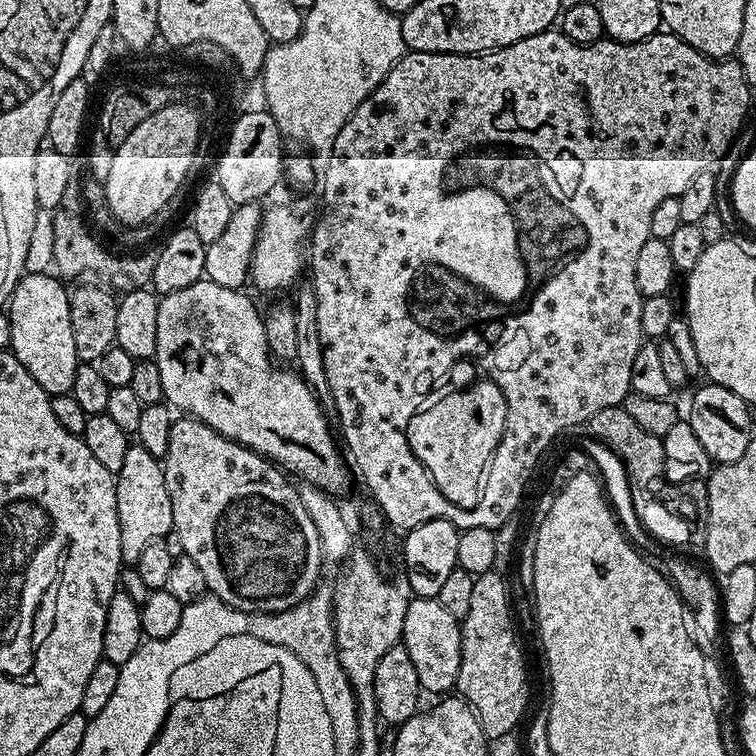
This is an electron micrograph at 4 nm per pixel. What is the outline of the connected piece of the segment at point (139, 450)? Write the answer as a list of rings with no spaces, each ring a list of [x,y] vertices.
[[[129,443],[122,470],[115,472],[120,527],[120,558],[125,565],[135,566],[148,543],[165,539],[172,532],[174,510],[170,506],[170,490],[166,490],[164,465],[140,443]]]

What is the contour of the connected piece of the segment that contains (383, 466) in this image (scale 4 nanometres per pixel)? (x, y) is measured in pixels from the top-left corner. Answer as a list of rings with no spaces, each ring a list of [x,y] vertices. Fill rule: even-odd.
[[[549,30],[549,31],[547,31],[547,32],[539,32],[539,33],[538,33],[538,34],[534,34],[534,35],[533,35],[533,36],[531,36],[531,37],[530,37],[530,38],[522,38],[522,42],[514,42],[514,43],[513,43],[513,44],[511,44],[511,45],[510,45],[510,46],[506,46],[506,47],[505,47],[505,48],[496,48],[496,49],[495,49],[495,50],[494,50],[494,51],[492,51],[492,52],[482,52],[482,53],[479,53],[479,54],[473,54],[473,55],[471,55],[471,56],[459,56],[459,55],[458,55],[458,54],[454,54],[454,53],[453,53],[453,52],[414,52],[414,51],[409,51],[409,52],[408,52],[408,53],[407,53],[407,54],[405,54],[405,55],[404,55],[404,56],[403,56],[403,57],[402,57],[402,58],[401,58],[401,60],[399,60],[399,61],[398,61],[398,62],[397,62],[397,64],[395,64],[395,66],[393,66],[393,68],[392,68],[392,69],[391,69],[391,70],[390,70],[390,74],[386,74],[386,78],[385,78],[385,79],[384,79],[384,80],[383,80],[383,81],[382,81],[382,83],[380,83],[380,85],[379,85],[379,86],[378,86],[378,87],[377,87],[377,88],[375,88],[375,89],[374,89],[374,91],[372,91],[372,92],[371,92],[371,93],[370,93],[370,95],[369,95],[369,96],[368,96],[368,97],[367,97],[367,98],[366,98],[366,99],[364,99],[364,100],[363,100],[363,102],[362,102],[362,103],[361,103],[361,104],[359,104],[359,105],[358,105],[358,106],[357,106],[357,107],[356,107],[356,109],[355,109],[355,110],[354,110],[354,114],[350,114],[350,118],[349,118],[349,119],[348,119],[348,121],[347,121],[347,122],[346,122],[346,126],[342,126],[342,130],[341,130],[341,131],[340,131],[340,133],[339,133],[339,134],[338,134],[338,138],[334,138],[334,146],[333,146],[333,147],[332,147],[332,153],[330,153],[330,154],[329,154],[329,156],[328,156],[328,157],[327,157],[327,158],[326,158],[326,163],[325,163],[325,164],[328,164],[328,165],[326,165],[326,166],[325,166],[325,168],[324,168],[324,209],[322,209],[322,210],[321,210],[321,212],[320,212],[320,217],[318,217],[318,218],[317,218],[317,220],[316,220],[316,229],[314,229],[314,230],[313,230],[313,232],[312,232],[312,260],[311,260],[311,256],[310,256],[310,277],[311,277],[311,280],[312,280],[312,282],[313,282],[313,284],[314,284],[314,290],[315,290],[315,291],[316,291],[316,294],[317,294],[317,304],[318,304],[318,334],[319,334],[319,335],[320,335],[320,336],[321,336],[321,342],[322,342],[322,344],[323,344],[323,345],[324,345],[324,356],[325,356],[325,370],[326,370],[326,378],[327,378],[327,379],[328,379],[328,380],[329,380],[329,384],[330,384],[330,391],[331,391],[331,393],[332,393],[332,395],[333,395],[333,396],[334,396],[334,402],[335,402],[335,403],[336,403],[336,404],[337,404],[337,412],[336,412],[336,415],[337,415],[337,417],[338,417],[338,423],[339,423],[339,422],[340,422],[340,428],[339,428],[339,424],[338,424],[338,432],[339,432],[339,435],[340,435],[340,436],[341,436],[341,437],[342,437],[342,442],[343,442],[343,445],[344,445],[344,446],[345,446],[345,447],[346,447],[346,452],[347,452],[347,455],[348,455],[348,456],[349,456],[349,457],[350,457],[350,460],[351,460],[351,463],[352,463],[352,464],[353,464],[353,465],[354,465],[354,468],[355,468],[355,464],[354,464],[354,463],[356,463],[356,468],[357,468],[357,470],[358,470],[358,471],[360,471],[360,476],[361,476],[361,478],[362,478],[362,479],[364,479],[364,484],[365,484],[365,486],[366,486],[366,487],[368,487],[368,492],[369,492],[369,494],[367,494],[367,495],[368,495],[368,496],[369,496],[369,497],[370,497],[370,500],[371,500],[371,501],[372,501],[372,502],[374,502],[374,503],[376,503],[376,504],[377,504],[377,506],[379,506],[379,507],[380,507],[380,508],[381,508],[381,512],[382,512],[382,514],[383,514],[383,515],[384,515],[384,519],[385,519],[385,521],[387,521],[387,523],[388,523],[388,524],[389,524],[389,525],[391,525],[391,526],[392,526],[392,524],[393,524],[393,526],[394,526],[394,527],[396,527],[396,528],[400,528],[400,529],[399,529],[399,531],[400,531],[400,532],[401,532],[401,533],[405,533],[405,532],[408,532],[408,531],[409,531],[409,530],[411,530],[411,528],[413,528],[413,527],[414,527],[414,526],[422,526],[422,522],[434,522],[434,521],[435,521],[435,520],[445,520],[445,521],[446,521],[446,522],[450,522],[450,523],[451,523],[451,524],[453,524],[453,526],[454,526],[454,527],[455,527],[455,528],[459,528],[459,529],[461,529],[461,530],[463,530],[463,529],[466,529],[466,528],[473,528],[473,527],[474,527],[474,526],[486,526],[486,527],[487,527],[487,528],[490,528],[490,529],[493,529],[493,530],[495,530],[495,529],[497,529],[497,528],[500,528],[500,527],[501,527],[501,526],[502,526],[502,522],[506,522],[506,521],[507,521],[507,520],[511,520],[511,519],[513,519],[513,517],[515,517],[515,516],[516,516],[516,515],[517,515],[517,514],[516,514],[516,513],[515,513],[515,512],[516,512],[516,507],[518,507],[518,506],[519,506],[519,504],[520,504],[520,499],[522,499],[522,498],[523,498],[523,496],[524,496],[524,491],[526,491],[526,490],[527,490],[527,488],[528,488],[528,479],[530,479],[530,478],[531,478],[531,476],[532,476],[532,471],[534,471],[534,470],[535,470],[535,468],[536,468],[536,459],[538,459],[538,458],[539,458],[539,456],[540,456],[540,455],[542,455],[542,454],[543,454],[543,452],[544,452],[544,451],[546,451],[546,450],[547,450],[547,448],[548,448],[548,447],[550,447],[550,446],[551,446],[551,444],[552,444],[552,439],[554,439],[554,438],[555,438],[555,436],[556,436],[556,435],[558,435],[558,434],[559,434],[559,432],[564,432],[564,431],[566,431],[566,430],[567,430],[567,428],[576,428],[576,427],[578,427],[578,426],[579,426],[579,424],[580,424],[580,427],[581,427],[581,426],[584,426],[584,425],[587,425],[587,423],[588,423],[588,419],[589,419],[589,418],[590,418],[590,417],[592,417],[592,416],[593,416],[593,415],[594,415],[594,414],[598,414],[598,410],[606,410],[606,409],[607,409],[607,408],[615,408],[615,407],[617,407],[617,406],[620,406],[620,405],[623,405],[623,402],[624,402],[624,399],[625,399],[625,398],[627,398],[627,396],[628,396],[628,393],[629,393],[629,392],[631,392],[631,391],[632,391],[632,387],[631,387],[631,386],[630,386],[630,370],[631,370],[631,369],[632,369],[632,367],[634,367],[634,354],[638,354],[638,350],[639,350],[639,349],[640,349],[640,345],[641,345],[641,344],[643,344],[643,343],[645,343],[645,340],[646,340],[646,337],[645,337],[645,334],[644,334],[644,331],[643,331],[643,330],[642,330],[642,302],[643,302],[643,301],[644,301],[644,297],[643,297],[643,296],[641,296],[641,294],[640,294],[640,291],[639,291],[639,290],[638,290],[638,282],[634,282],[634,265],[635,265],[635,263],[636,263],[636,259],[638,259],[638,253],[640,253],[640,252],[641,252],[641,251],[642,251],[642,246],[646,246],[646,242],[647,242],[647,241],[648,241],[648,240],[649,240],[649,239],[650,239],[650,237],[651,237],[651,235],[652,235],[652,231],[651,231],[651,230],[650,230],[650,218],[651,218],[651,217],[652,217],[652,215],[653,215],[653,214],[654,214],[654,209],[655,209],[655,208],[657,208],[657,207],[658,207],[658,206],[659,206],[659,204],[660,204],[660,203],[661,203],[661,202],[666,202],[666,198],[678,198],[678,197],[679,197],[679,196],[680,196],[680,195],[681,195],[681,194],[682,194],[682,190],[686,190],[686,186],[690,186],[690,182],[694,182],[694,178],[698,178],[698,174],[702,174],[702,173],[703,173],[703,172],[706,172],[706,171],[709,171],[709,170],[712,170],[712,169],[715,169],[715,168],[716,168],[716,167],[717,167],[717,166],[716,166],[716,165],[715,165],[715,164],[716,164],[716,163],[718,163],[718,162],[719,162],[719,160],[720,160],[720,159],[722,159],[722,158],[723,158],[723,156],[724,156],[724,155],[726,155],[726,154],[727,154],[727,152],[728,152],[728,147],[730,147],[730,146],[731,146],[731,144],[732,144],[732,139],[734,139],[734,138],[735,138],[735,136],[736,136],[736,135],[738,135],[738,134],[739,134],[739,132],[740,132],[740,127],[742,127],[742,126],[743,126],[743,124],[744,124],[744,115],[746,115],[746,114],[747,114],[747,112],[748,112],[748,103],[750,103],[750,102],[751,102],[751,100],[752,100],[752,92],[751,92],[751,91],[752,91],[752,92],[753,92],[753,89],[752,89],[752,88],[751,88],[751,87],[750,87],[750,85],[749,85],[749,82],[748,82],[748,79],[747,79],[747,78],[746,78],[746,74],[745,74],[745,73],[744,73],[744,71],[743,71],[743,70],[742,70],[742,66],[741,66],[741,65],[740,65],[740,61],[739,61],[739,60],[737,60],[737,59],[735,59],[735,58],[725,58],[725,59],[723,59],[723,60],[711,60],[711,59],[710,59],[710,57],[709,57],[709,56],[707,56],[707,55],[706,55],[706,54],[702,54],[702,53],[701,53],[701,52],[699,52],[699,51],[698,51],[698,50],[694,50],[694,46],[690,46],[690,45],[689,45],[689,44],[687,44],[687,43],[686,43],[686,42],[682,42],[682,38],[678,38],[678,37],[677,37],[677,36],[673,36],[673,35],[672,35],[672,33],[671,33],[671,32],[669,32],[669,31],[667,31],[667,30],[661,30],[661,31],[658,31],[658,32],[656,32],[656,33],[655,33],[655,34],[654,34],[654,35],[653,35],[653,36],[648,36],[648,37],[646,37],[646,38],[645,38],[645,40],[639,40],[639,41],[638,41],[638,42],[630,42],[630,43],[629,43],[629,44],[623,44],[623,43],[622,43],[622,42],[618,42],[618,41],[617,41],[617,40],[610,40],[610,39],[607,39],[607,38],[605,38],[605,39],[603,39],[603,40],[599,40],[599,41],[598,41],[598,42],[594,42],[594,43],[593,43],[593,44],[575,44],[575,43],[574,43],[574,42],[570,42],[570,38],[566,38],[566,37],[565,37],[565,36],[564,36],[564,34],[563,34],[563,32],[561,32],[561,31],[559,31],[559,30]],[[488,192],[490,192],[490,194],[494,194],[494,196],[496,196],[496,198],[498,198],[498,200],[500,200],[500,202],[502,202],[502,204],[504,204],[504,206],[506,206],[506,210],[508,210],[508,212],[514,212],[514,214],[516,214],[516,216],[518,216],[518,218],[520,218],[520,236],[522,236],[522,246],[524,246],[524,254],[526,254],[526,258],[528,258],[528,264],[530,264],[530,274],[532,274],[532,278],[534,278],[534,282],[536,282],[536,290],[534,290],[534,296],[532,296],[532,300],[530,300],[530,302],[528,302],[528,306],[520,306],[520,312],[518,312],[518,314],[516,314],[516,316],[514,316],[514,318],[512,318],[512,320],[508,320],[508,324],[507,324],[507,325],[506,325],[506,326],[502,326],[502,325],[501,325],[501,324],[499,324],[499,323],[498,323],[498,322],[496,322],[496,323],[493,323],[493,324],[492,324],[492,325],[491,325],[491,326],[492,326],[492,327],[493,327],[493,328],[490,328],[490,327],[491,327],[491,326],[488,326],[488,327],[485,327],[485,328],[484,328],[484,329],[486,329],[486,330],[485,330],[485,332],[476,332],[476,329],[478,329],[478,325],[480,325],[480,326],[484,326],[484,325],[487,325],[487,324],[488,324],[488,323],[489,323],[489,320],[490,320],[490,318],[478,318],[478,317],[480,317],[480,316],[490,316],[490,314],[474,314],[474,312],[472,312],[472,308],[470,308],[470,304],[468,304],[468,300],[466,300],[466,294],[468,294],[468,290],[466,290],[466,288],[462,288],[462,282],[460,282],[460,278],[458,278],[458,276],[456,276],[456,272],[454,272],[454,270],[452,270],[452,268],[460,268],[460,266],[466,266],[466,264],[468,264],[468,266],[470,266],[470,256],[450,256],[450,254],[456,254],[456,252],[458,252],[458,250],[476,250],[476,248],[478,248],[478,246],[480,246],[480,242],[482,242],[482,234],[484,234],[484,232],[486,232],[486,234],[488,234]],[[467,356],[473,356],[473,358],[474,358],[474,359],[476,359],[476,360],[477,360],[477,362],[478,362],[478,363],[480,363],[480,364],[481,364],[481,366],[482,366],[482,367],[484,367],[484,368],[485,368],[485,370],[486,370],[486,371],[488,371],[488,372],[485,372],[485,373],[487,373],[487,375],[488,375],[488,376],[489,376],[489,377],[490,377],[490,378],[491,378],[491,380],[492,380],[492,381],[493,381],[493,382],[494,382],[494,383],[496,383],[496,384],[497,384],[497,385],[498,385],[498,386],[499,386],[499,388],[500,388],[500,389],[501,389],[501,390],[502,390],[502,394],[503,394],[503,395],[504,395],[504,397],[505,397],[505,398],[506,398],[506,406],[507,406],[507,407],[508,407],[508,417],[507,417],[507,418],[506,418],[506,426],[505,426],[505,427],[504,427],[504,433],[503,433],[503,434],[502,434],[502,438],[501,438],[501,439],[500,439],[500,441],[499,441],[499,442],[498,442],[498,446],[497,446],[497,447],[496,447],[496,452],[495,452],[495,454],[494,454],[494,455],[493,455],[493,456],[492,456],[492,461],[491,461],[491,462],[490,462],[490,463],[489,463],[489,464],[488,464],[488,471],[487,471],[487,473],[486,473],[486,479],[485,479],[485,481],[484,481],[484,483],[483,483],[483,485],[482,485],[482,491],[481,491],[481,494],[480,494],[480,501],[479,501],[479,502],[478,502],[478,506],[474,506],[474,507],[473,507],[473,508],[456,508],[456,507],[455,507],[455,506],[454,506],[454,505],[453,505],[453,504],[451,504],[451,502],[449,502],[449,500],[447,500],[447,499],[446,499],[446,498],[445,498],[445,496],[443,496],[443,494],[441,494],[441,493],[440,493],[440,491],[439,491],[439,490],[438,490],[438,486],[437,486],[437,485],[436,485],[436,483],[435,483],[435,482],[434,482],[434,481],[433,481],[433,480],[432,480],[432,477],[431,477],[431,476],[429,476],[429,474],[428,474],[428,472],[427,472],[427,471],[426,471],[426,469],[424,469],[424,467],[423,467],[423,466],[422,466],[422,462],[418,462],[418,458],[417,458],[417,457],[416,457],[416,456],[415,456],[415,454],[414,454],[414,453],[412,453],[412,451],[411,451],[411,450],[410,450],[410,446],[409,446],[409,445],[408,445],[408,427],[409,427],[409,426],[410,426],[410,418],[411,418],[411,417],[412,417],[412,415],[413,415],[413,414],[414,414],[414,413],[415,413],[415,412],[418,412],[418,411],[420,411],[420,409],[421,409],[421,407],[422,407],[422,405],[423,405],[423,404],[424,404],[424,403],[425,403],[425,401],[427,401],[427,400],[428,400],[428,399],[429,399],[429,397],[431,397],[431,396],[432,396],[432,395],[433,395],[433,393],[432,393],[432,394],[431,394],[431,392],[432,392],[432,387],[434,387],[434,386],[435,386],[435,384],[436,384],[436,383],[438,383],[438,382],[439,382],[439,380],[440,380],[440,379],[442,379],[442,378],[443,378],[443,376],[444,376],[444,375],[446,375],[446,374],[447,374],[447,372],[448,372],[448,371],[450,371],[450,370],[451,370],[451,368],[452,368],[452,367],[454,367],[454,366],[455,366],[455,364],[456,364],[456,360],[464,360],[464,359],[466,359],[466,358],[467,358]]]

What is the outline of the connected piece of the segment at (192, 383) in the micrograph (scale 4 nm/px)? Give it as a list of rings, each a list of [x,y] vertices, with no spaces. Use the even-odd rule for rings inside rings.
[[[205,278],[194,282],[194,286],[186,286],[186,290],[174,290],[170,294],[159,297],[158,346],[156,347],[154,359],[158,366],[159,373],[162,374],[163,399],[167,401],[177,413],[183,414],[185,417],[193,420],[200,420],[206,426],[210,426],[218,434],[222,434],[226,438],[230,438],[239,444],[244,444],[247,448],[253,448],[259,456],[265,456],[266,459],[272,461],[273,464],[279,466],[281,469],[287,470],[293,477],[301,476],[301,478],[304,479],[303,483],[305,485],[319,488],[320,491],[327,492],[328,495],[333,498],[340,498],[340,495],[348,488],[349,465],[346,463],[345,453],[342,451],[341,445],[334,435],[333,425],[320,408],[320,404],[316,400],[311,386],[306,383],[300,373],[288,366],[277,366],[270,359],[268,339],[264,333],[264,317],[261,309],[256,309],[255,306],[252,305],[251,298],[243,296],[244,294],[243,291],[234,288],[218,286],[218,282]]]

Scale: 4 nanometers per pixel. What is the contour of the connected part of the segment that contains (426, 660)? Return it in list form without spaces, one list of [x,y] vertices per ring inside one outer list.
[[[413,598],[408,601],[402,643],[406,654],[418,670],[418,682],[425,693],[448,694],[456,687],[460,669],[460,626],[434,598]]]

